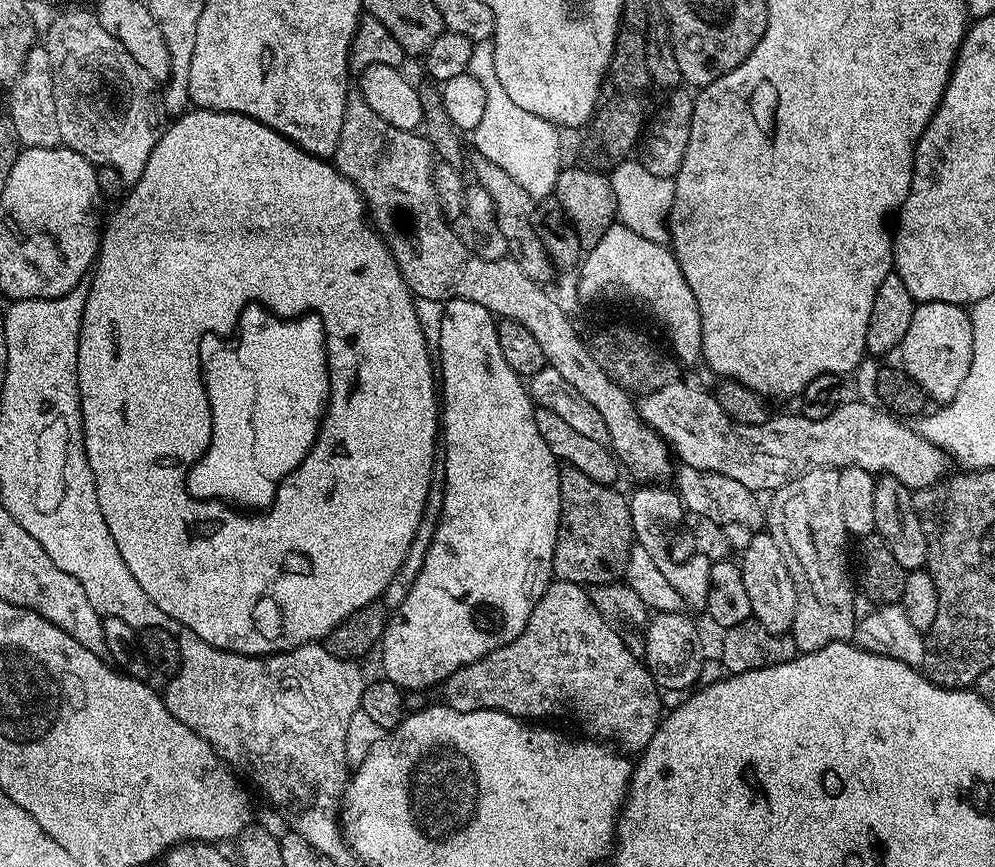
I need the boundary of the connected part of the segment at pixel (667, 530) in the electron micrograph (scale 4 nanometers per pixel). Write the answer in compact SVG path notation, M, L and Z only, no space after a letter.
M640 486L636 493L628 496L630 506L630 518L632 519L632 535L635 543L650 553L650 558L654 558L654 566L662 570L662 575L674 590L682 598L684 608L707 609L708 595L710 594L710 570L713 561L699 554L692 554L689 560L671 560L668 557L668 539L672 536L672 531L683 522L686 517L686 509L680 503L680 493L668 486Z

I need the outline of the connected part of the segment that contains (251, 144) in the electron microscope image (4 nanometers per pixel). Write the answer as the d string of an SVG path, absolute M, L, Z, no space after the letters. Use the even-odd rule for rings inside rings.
M200 106L195 110L185 112L182 116L175 117L160 133L158 146L154 146L153 152L150 153L150 162L146 162L146 170L142 170L142 178L138 178L135 184L131 185L130 191L119 201L119 204L120 209L113 214L112 221L106 224L100 238L100 250L96 257L94 271L90 276L88 297L82 314L80 341L78 342L78 366L76 367L86 458L90 462L90 470L94 474L94 482L98 490L98 506L102 506L102 518L106 518L106 526L110 526L110 534L118 546L118 554L122 554L126 566L130 566L130 574L134 574L138 586L142 586L142 590L146 590L146 598L150 598L150 602L154 602L154 606L158 606L160 612L174 614L174 620L181 624L179 626L181 629L198 634L198 638L202 638L202 642L210 642L210 646L221 648L227 652L241 652L244 656L273 656L275 652L288 652L297 644L323 641L343 620L350 618L350 614L362 610L367 604L377 603L383 597L389 582L398 574L402 562L406 562L407 550L414 541L419 523L422 522L422 514L432 481L432 470L438 462L438 437L442 432L442 404L438 399L438 372L434 367L433 353L432 356L428 353L430 351L429 342L422 334L422 328L418 322L416 300L408 288L407 282L402 278L392 257L392 252L384 243L384 237L366 219L366 205L364 199L360 197L360 191L339 172L335 163L319 156L311 156L309 152L302 150L297 144L274 131L273 128L268 128L262 122L244 116L240 112L217 110L212 106ZM249 306L259 306L264 310L269 308L267 311L279 316L281 321L311 316L320 323L320 340L324 340L324 404L320 404L320 416L316 416L316 432L312 432L314 446L309 446L304 451L304 456L300 456L300 460L296 460L296 464L292 464L292 468L288 468L288 472L284 472L284 476L280 476L280 481L274 482L272 500L268 500L268 504L240 504L240 500L228 500L228 496L196 496L196 492L192 492L192 484L188 484L188 480L192 480L192 472L196 472L196 468L200 468L200 464L204 464L204 460L208 460L208 452L212 452L212 440L216 440L216 412L212 412L212 392L208 392L208 372L204 372L204 348L212 348L212 344L243 345L244 315L242 310Z

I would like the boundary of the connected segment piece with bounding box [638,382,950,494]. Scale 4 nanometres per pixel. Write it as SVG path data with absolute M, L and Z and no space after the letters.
M680 383L664 384L652 392L643 393L638 400L640 419L668 443L669 449L675 453L681 465L697 468L703 472L726 474L726 478L742 482L742 486L757 494L771 494L811 468L841 470L848 467L861 467L871 474L893 476L908 488L919 490L929 488L931 484L941 483L946 476L944 471L947 470L948 464L950 465L949 457L920 435L915 427L906 428L902 425L905 423L887 411L879 407L871 408L868 405L871 403L861 402L859 399L852 400L849 404L840 402L828 417L820 421L795 414L795 416L773 415L761 424L739 424L728 417L722 406L718 406L711 391L703 392L692 384Z

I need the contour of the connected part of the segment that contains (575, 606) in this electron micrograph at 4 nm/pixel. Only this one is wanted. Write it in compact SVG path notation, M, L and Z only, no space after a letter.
M553 579L548 589L544 591L542 598L538 602L538 606L534 606L534 610L530 614L530 622L526 622L526 630L522 630L522 634L518 634L518 638L514 638L514 642L510 642L506 646L502 646L498 650L486 654L478 662L467 664L464 668L459 668L457 672L445 678L443 684L439 685L439 692L439 699L448 707L459 712L492 709L505 712L511 716L518 716L520 719L529 722L556 722L552 720L565 720L568 724L577 724L578 727L585 728L588 731L585 733L597 741L615 742L628 754L643 752L644 747L650 742L650 738L654 738L656 727L658 727L662 719L662 692L661 689L656 687L652 675L648 673L647 664L644 663L643 659L635 657L634 654L630 654L626 650L625 643L618 638L617 634L614 634L610 626L603 620L602 614L593 606L589 593L581 585L558 579Z

